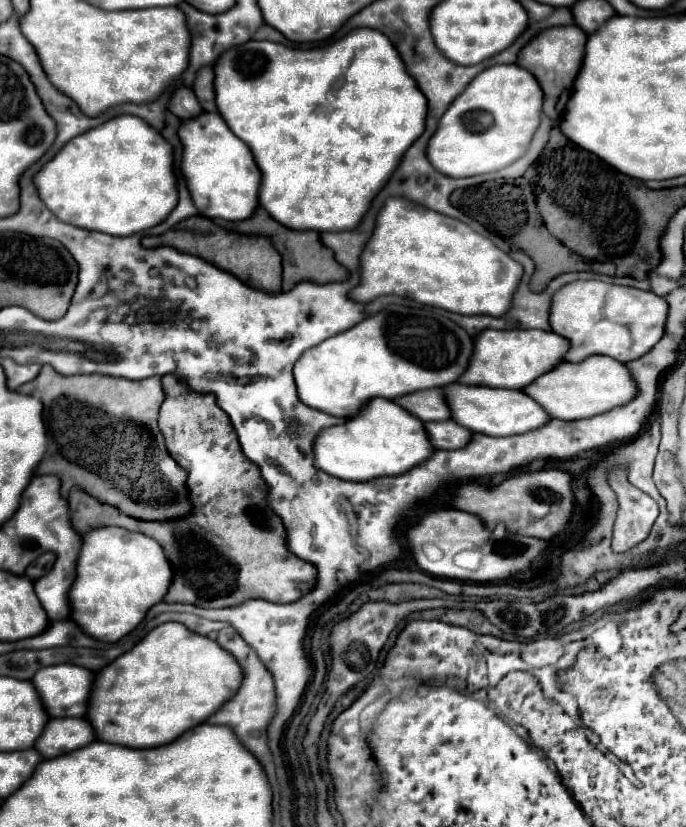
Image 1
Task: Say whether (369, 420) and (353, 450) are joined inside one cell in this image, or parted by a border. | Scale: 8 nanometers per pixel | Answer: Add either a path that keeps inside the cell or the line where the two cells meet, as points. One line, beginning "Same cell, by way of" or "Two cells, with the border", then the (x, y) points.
Same cell, by way of (365, 436)

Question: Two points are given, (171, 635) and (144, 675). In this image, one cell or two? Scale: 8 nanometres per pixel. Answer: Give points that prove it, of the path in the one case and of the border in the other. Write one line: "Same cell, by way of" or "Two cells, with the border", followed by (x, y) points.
Same cell, by way of (150, 662)

